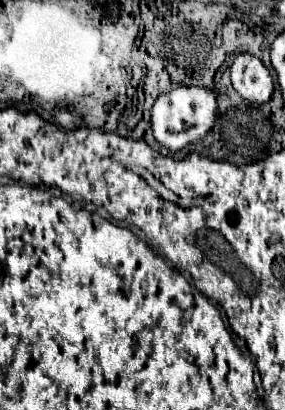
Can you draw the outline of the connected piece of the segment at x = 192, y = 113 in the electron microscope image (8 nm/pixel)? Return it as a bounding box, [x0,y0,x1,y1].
[152,86,216,150]

